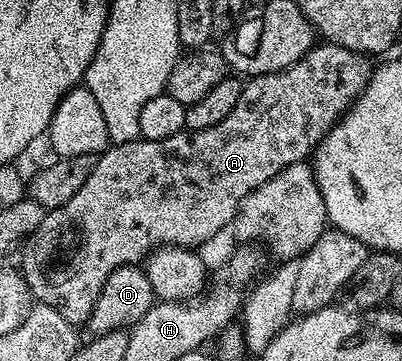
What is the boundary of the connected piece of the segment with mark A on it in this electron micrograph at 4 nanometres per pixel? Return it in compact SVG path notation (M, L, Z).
M317 43L307 51L307 55L303 55L303 59L299 59L291 67L280 69L274 73L264 73L258 77L249 77L243 84L243 95L239 95L239 103L235 103L235 111L231 111L231 115L227 115L227 119L215 123L215 127L182 131L171 135L171 139L163 139L162 141L138 139L122 145L110 144L97 157L91 175L87 175L87 183L83 183L83 187L79 187L79 191L75 191L75 195L71 195L71 199L67 199L67 203L63 203L63 207L48 210L43 223L39 223L39 227L29 237L28 243L25 244L25 254L21 256L19 272L29 284L30 294L40 304L59 311L59 315L63 315L63 319L67 319L67 323L71 323L74 327L81 327L91 315L95 301L99 299L99 293L103 291L103 285L107 283L111 271L115 271L124 265L140 266L154 249L162 249L164 245L201 247L197 245L211 240L220 229L228 230L233 224L233 218L236 217L243 199L247 199L247 195L251 191L255 191L255 187L263 187L263 183L267 183L267 179L275 179L275 175L279 175L279 171L291 167L291 163L306 160L311 151L316 150L319 142L333 130L334 125L341 120L341 117L357 100L357 96L364 91L371 72L369 61L370 58L366 54L356 53L342 45Z

